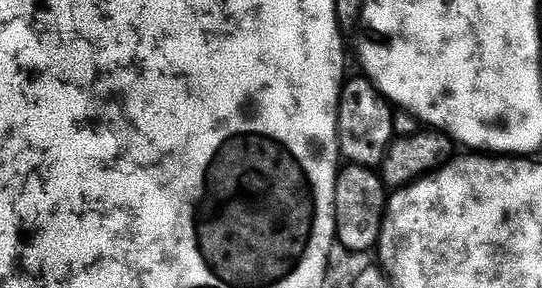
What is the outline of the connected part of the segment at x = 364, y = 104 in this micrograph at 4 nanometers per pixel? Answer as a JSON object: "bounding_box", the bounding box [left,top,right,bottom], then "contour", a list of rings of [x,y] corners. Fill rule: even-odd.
{"bounding_box":[337,76,395,168],"contour":[[[364,76],[351,78],[342,85],[341,102],[337,105],[337,145],[339,154],[346,163],[354,166],[377,168],[380,167],[381,161],[385,159],[385,154],[389,150],[389,143],[394,141],[395,138],[395,133],[393,134],[393,113],[395,113],[395,110],[389,99],[384,98],[368,78]]]}

